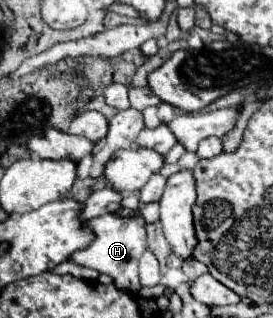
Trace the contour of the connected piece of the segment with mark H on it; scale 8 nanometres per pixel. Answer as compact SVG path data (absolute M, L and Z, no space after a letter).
M109 213L103 217L95 217L89 221L91 229L95 229L97 239L83 251L73 253L71 261L83 267L97 269L99 273L111 275L115 279L115 287L123 289L125 293L137 295L141 285L139 285L139 275L137 275L137 263L143 251L147 249L147 231L145 231L145 219L139 215L133 217L121 217L117 213Z

